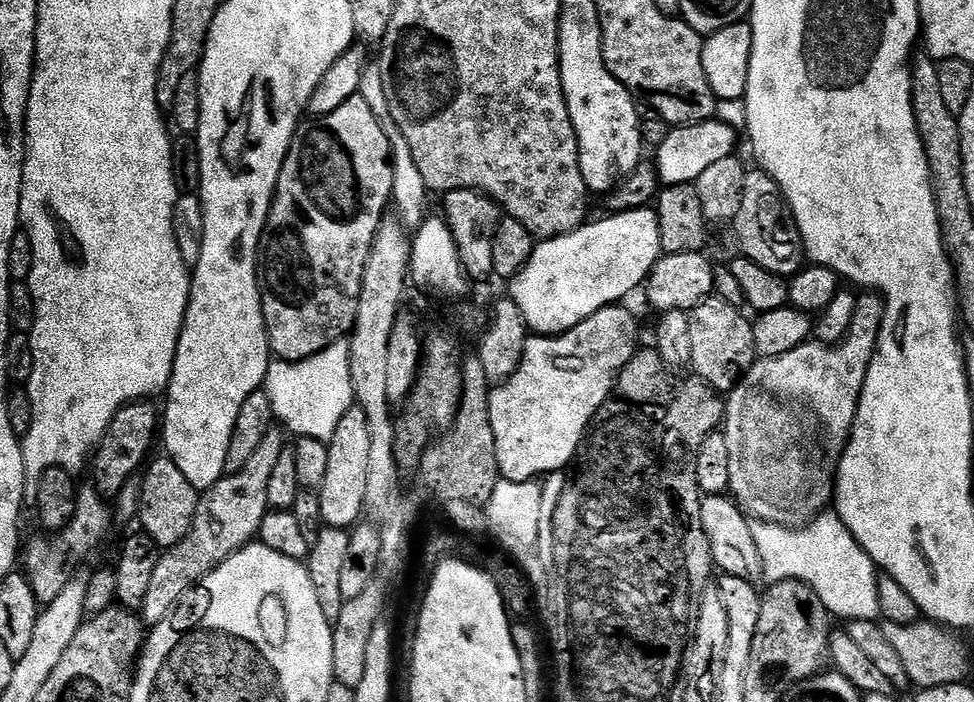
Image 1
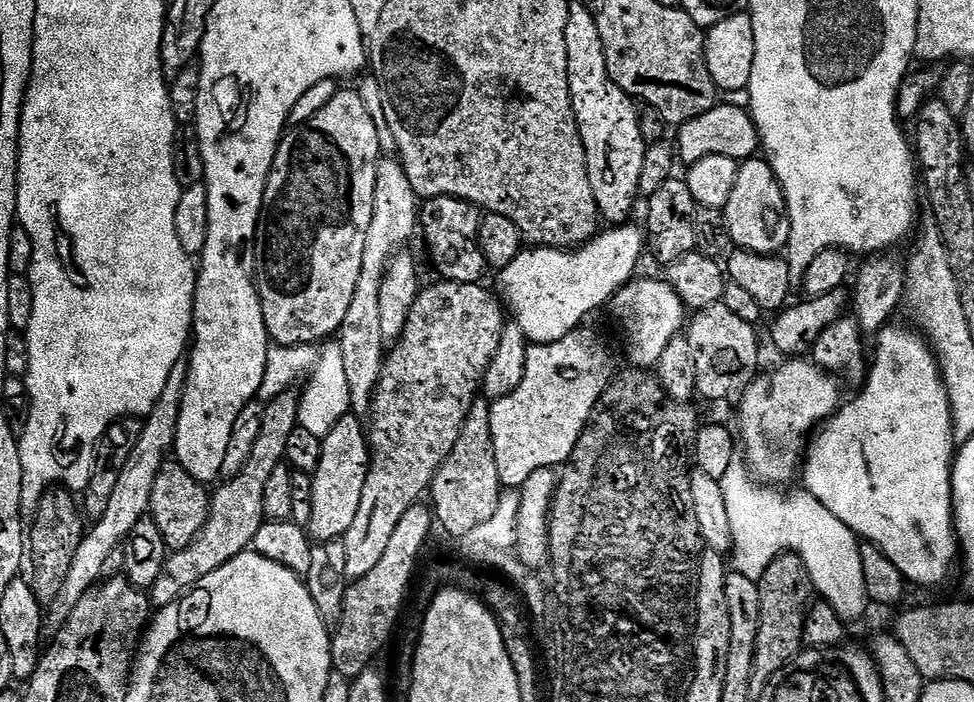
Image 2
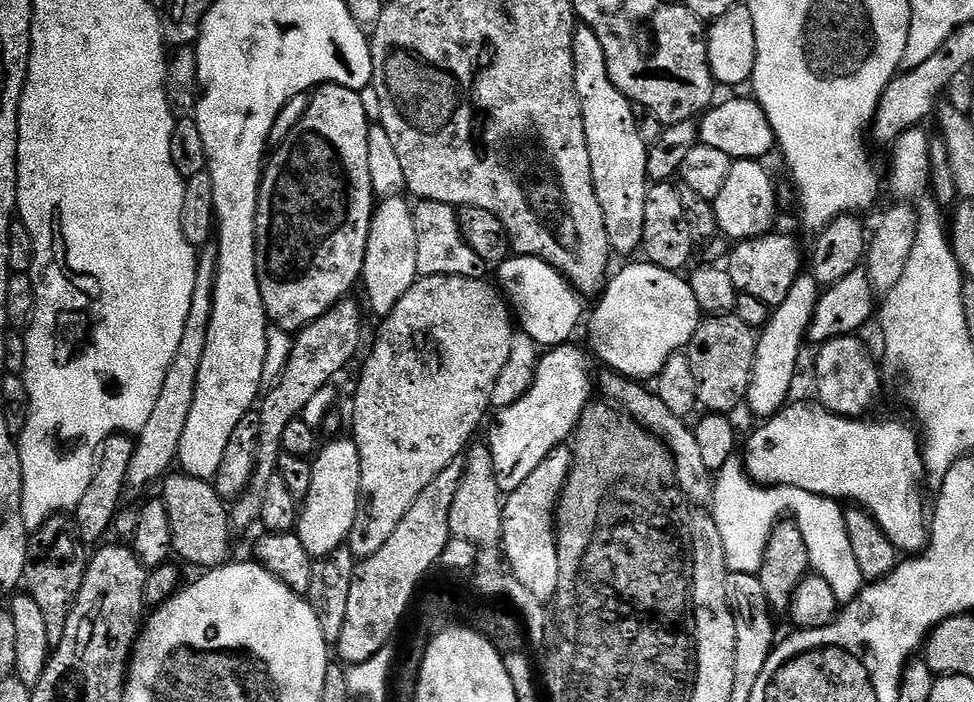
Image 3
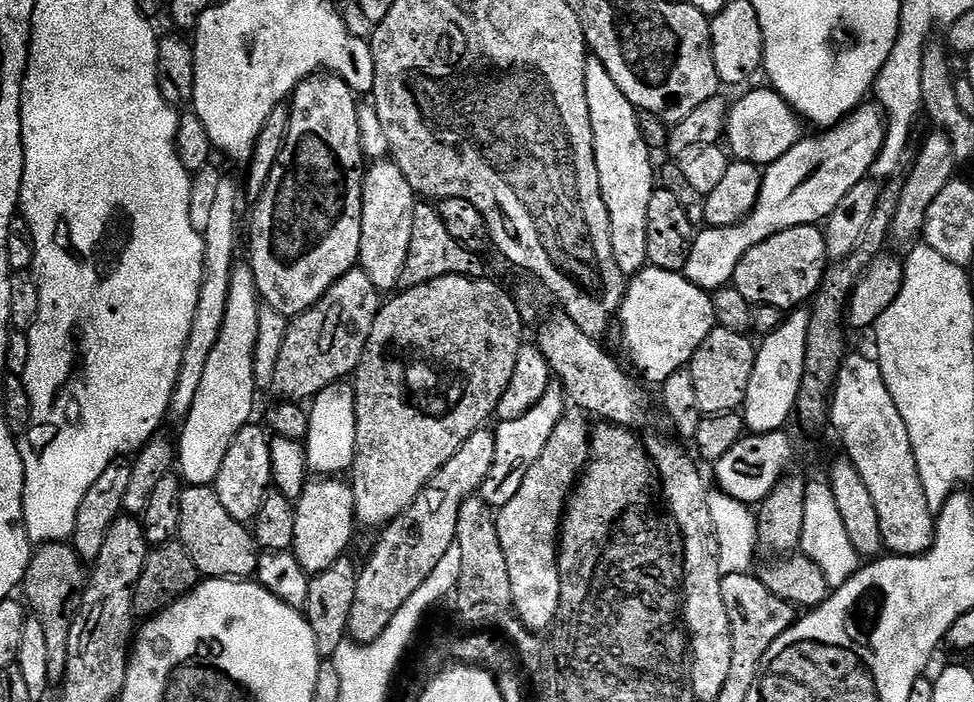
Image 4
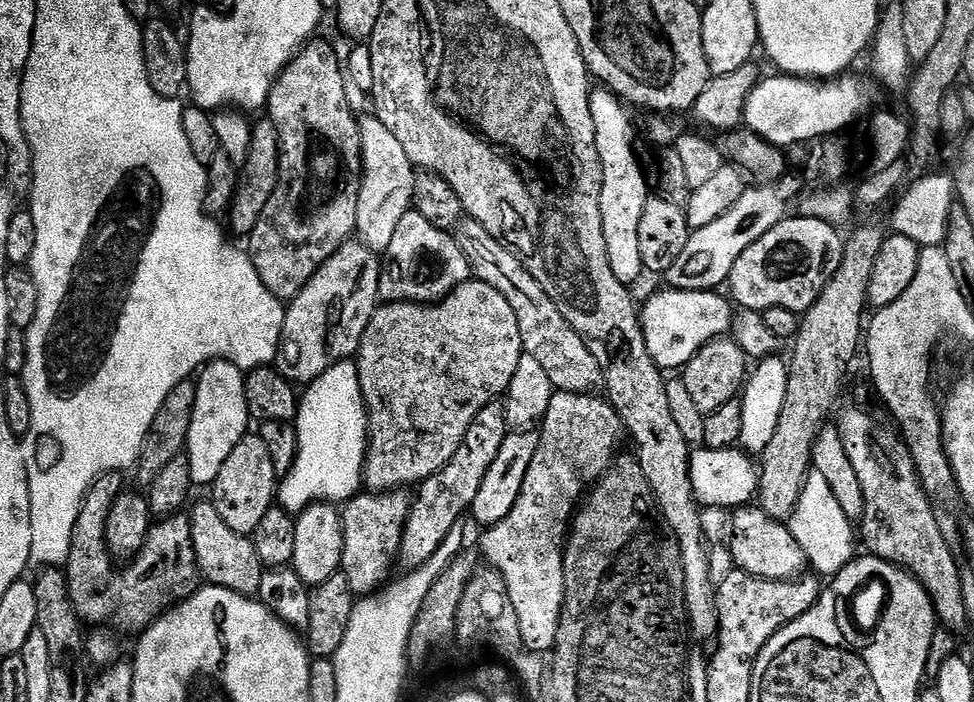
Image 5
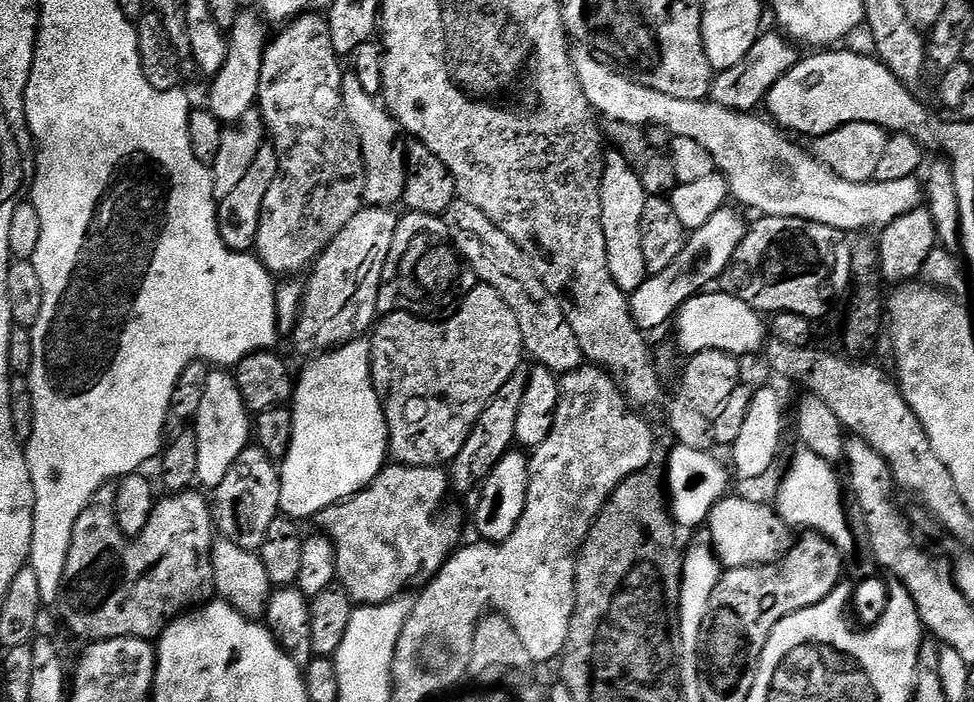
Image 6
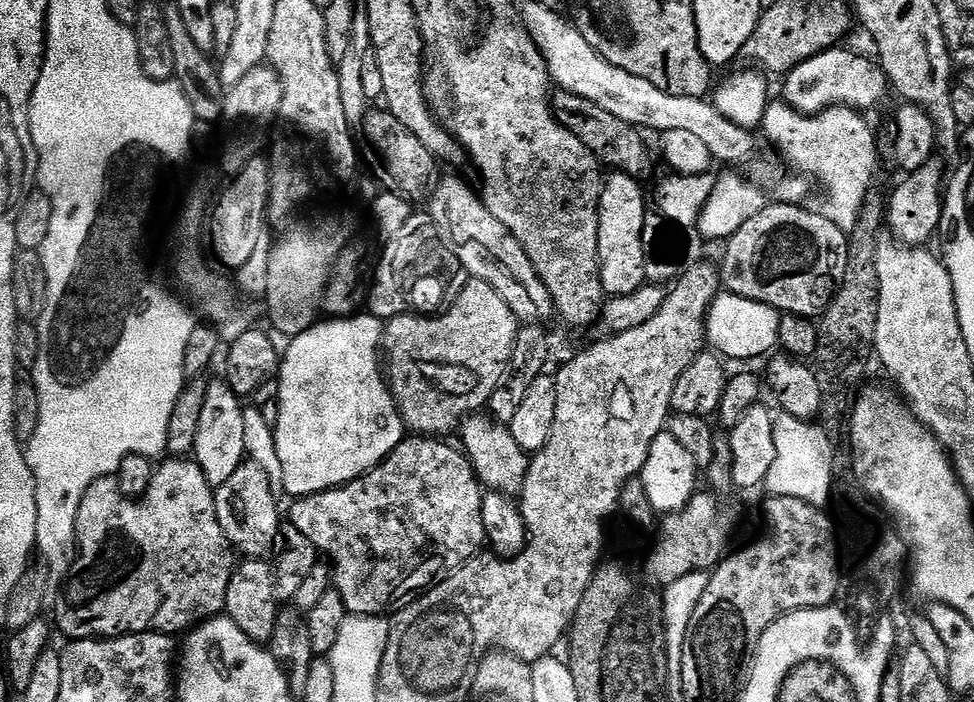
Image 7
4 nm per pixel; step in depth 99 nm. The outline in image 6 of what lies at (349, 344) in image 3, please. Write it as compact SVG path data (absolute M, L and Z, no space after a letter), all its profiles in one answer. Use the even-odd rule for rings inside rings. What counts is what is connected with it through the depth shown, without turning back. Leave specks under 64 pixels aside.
M388 206L361 208L316 260L308 288L306 284L302 292L300 315L290 332L293 346L308 356L304 358L315 358L363 337L377 323L380 279L398 223L397 213L392 212Z

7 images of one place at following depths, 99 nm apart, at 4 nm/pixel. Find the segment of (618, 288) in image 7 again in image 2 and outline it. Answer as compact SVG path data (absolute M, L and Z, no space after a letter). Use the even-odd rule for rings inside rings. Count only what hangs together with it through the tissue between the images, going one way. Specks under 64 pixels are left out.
M582 2L573 3L568 9L566 58L572 109L586 150L590 190L594 190L600 215L609 225L627 225L631 221L628 219L632 216L632 207L640 196L646 145L639 130L637 105L610 78L596 16L590 14Z

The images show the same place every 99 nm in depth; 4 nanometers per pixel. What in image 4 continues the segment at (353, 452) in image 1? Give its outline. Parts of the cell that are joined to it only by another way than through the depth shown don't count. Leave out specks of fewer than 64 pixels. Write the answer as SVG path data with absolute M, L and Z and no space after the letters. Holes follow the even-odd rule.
M312 478L304 485L302 494L294 502L296 513L294 514L294 542L291 551L298 558L302 570L315 574L334 566L334 562L345 559L348 547L352 544L352 531L358 528L356 522L356 507L354 506L354 494L351 483L340 478Z

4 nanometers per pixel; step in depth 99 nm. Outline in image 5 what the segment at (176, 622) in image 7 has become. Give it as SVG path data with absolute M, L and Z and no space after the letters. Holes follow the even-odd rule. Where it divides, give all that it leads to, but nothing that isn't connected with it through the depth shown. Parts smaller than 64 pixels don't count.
M107 472L93 482L92 489L86 494L78 522L74 522L66 575L70 600L85 625L111 626L121 633L143 634L165 612L189 600L201 588L202 577L192 541L192 522L184 514L153 523L148 540L135 560L125 567L128 568L125 572L116 572L117 565L108 553L104 531L110 506L114 506L114 498L118 498L125 487L122 477L120 472Z

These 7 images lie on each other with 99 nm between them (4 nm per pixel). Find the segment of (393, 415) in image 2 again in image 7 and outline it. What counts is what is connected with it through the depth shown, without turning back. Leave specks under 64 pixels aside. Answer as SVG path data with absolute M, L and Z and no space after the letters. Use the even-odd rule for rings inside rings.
M469 279L458 302L443 314L409 314L387 321L384 330L383 355L386 357L386 379L392 397L400 407L404 427L420 438L448 438L461 427L462 421L476 413L491 400L494 390L503 384L510 372L512 352L521 323L506 306L502 294L481 280Z

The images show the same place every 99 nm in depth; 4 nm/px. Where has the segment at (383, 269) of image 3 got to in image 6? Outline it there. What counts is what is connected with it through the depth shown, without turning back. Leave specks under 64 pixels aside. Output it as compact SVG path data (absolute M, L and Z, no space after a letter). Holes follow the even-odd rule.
M352 74L345 75L342 82L342 102L346 118L350 118L364 155L365 201L372 206L396 206L396 203L399 205L404 198L404 187L408 184L408 170L405 153L396 145L398 125L392 113L369 92L367 83L361 77L359 80Z

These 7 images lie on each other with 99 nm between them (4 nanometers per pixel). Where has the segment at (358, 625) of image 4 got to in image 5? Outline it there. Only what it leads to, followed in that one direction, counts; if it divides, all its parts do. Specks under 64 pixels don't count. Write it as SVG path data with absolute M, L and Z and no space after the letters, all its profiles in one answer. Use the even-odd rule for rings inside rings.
M503 403L488 404L482 410L478 410L478 418L470 422L470 430L466 430L462 446L454 450L454 458L450 458L450 462L446 462L446 466L435 476L426 478L419 485L420 493L412 500L412 509L408 512L400 543L398 564L399 567L402 566L401 569L420 568L449 543L448 535L471 509L474 498L478 498L478 490L482 490L486 473L490 466L494 466L494 458L502 454L502 442L506 442L509 431Z

